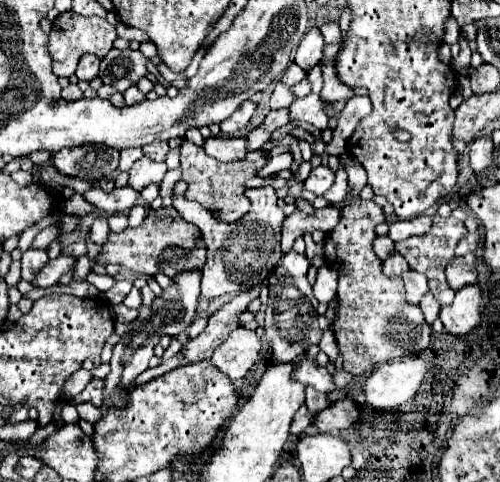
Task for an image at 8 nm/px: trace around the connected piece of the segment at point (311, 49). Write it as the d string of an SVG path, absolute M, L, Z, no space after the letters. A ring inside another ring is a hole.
M311 27L307 31L307 35L301 39L299 43L299 49L295 53L295 63L303 69L303 71L309 71L313 69L319 59L321 59L321 53L323 53L323 35L319 31L319 27Z

